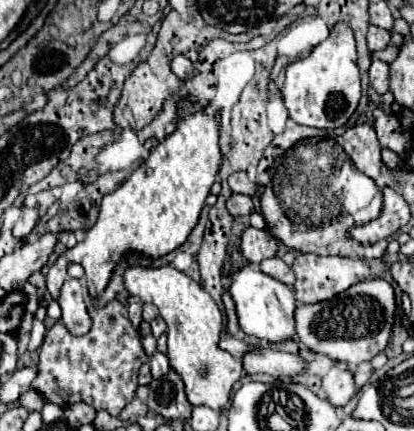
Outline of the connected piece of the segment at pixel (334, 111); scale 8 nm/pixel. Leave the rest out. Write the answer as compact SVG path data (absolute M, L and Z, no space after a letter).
M336 23L330 37L316 45L312 53L286 67L286 79L282 87L282 99L290 113L290 119L300 125L318 129L338 129L358 107L362 95L360 69L356 65L356 41L348 23Z

